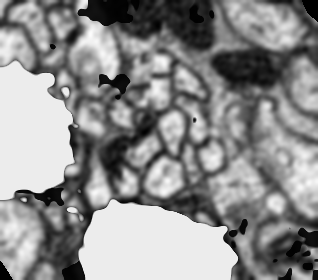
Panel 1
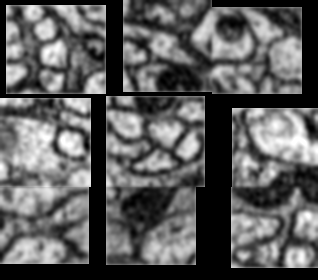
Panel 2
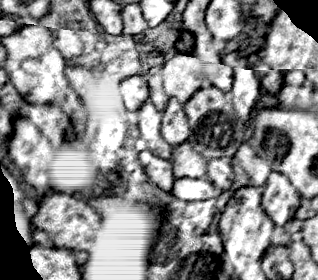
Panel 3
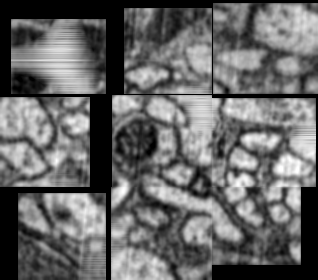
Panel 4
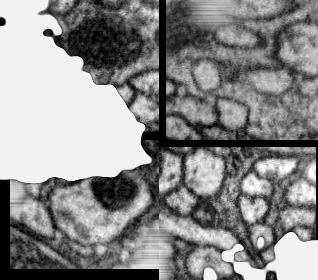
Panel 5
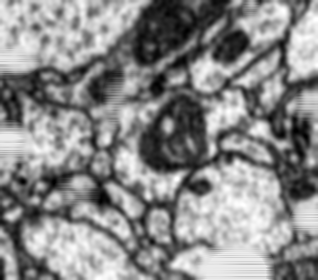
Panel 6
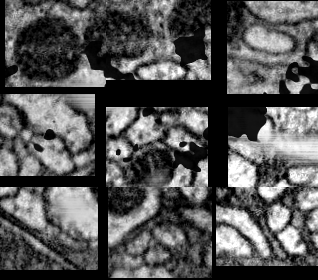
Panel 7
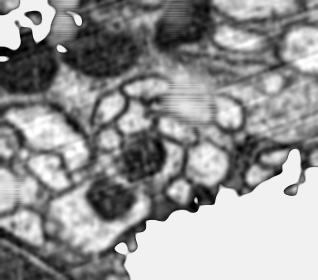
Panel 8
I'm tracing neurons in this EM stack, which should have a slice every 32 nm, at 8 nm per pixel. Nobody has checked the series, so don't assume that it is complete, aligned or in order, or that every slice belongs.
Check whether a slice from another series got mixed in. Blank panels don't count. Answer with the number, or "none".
6

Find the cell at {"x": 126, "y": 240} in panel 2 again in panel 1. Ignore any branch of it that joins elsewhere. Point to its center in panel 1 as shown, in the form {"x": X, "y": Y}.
{"x": 306, "y": 86}

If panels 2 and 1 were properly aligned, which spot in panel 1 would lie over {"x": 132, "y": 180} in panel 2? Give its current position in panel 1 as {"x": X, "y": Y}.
{"x": 216, "y": 92}

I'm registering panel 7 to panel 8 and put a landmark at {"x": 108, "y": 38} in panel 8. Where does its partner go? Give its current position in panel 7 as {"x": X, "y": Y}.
{"x": 125, "y": 20}

